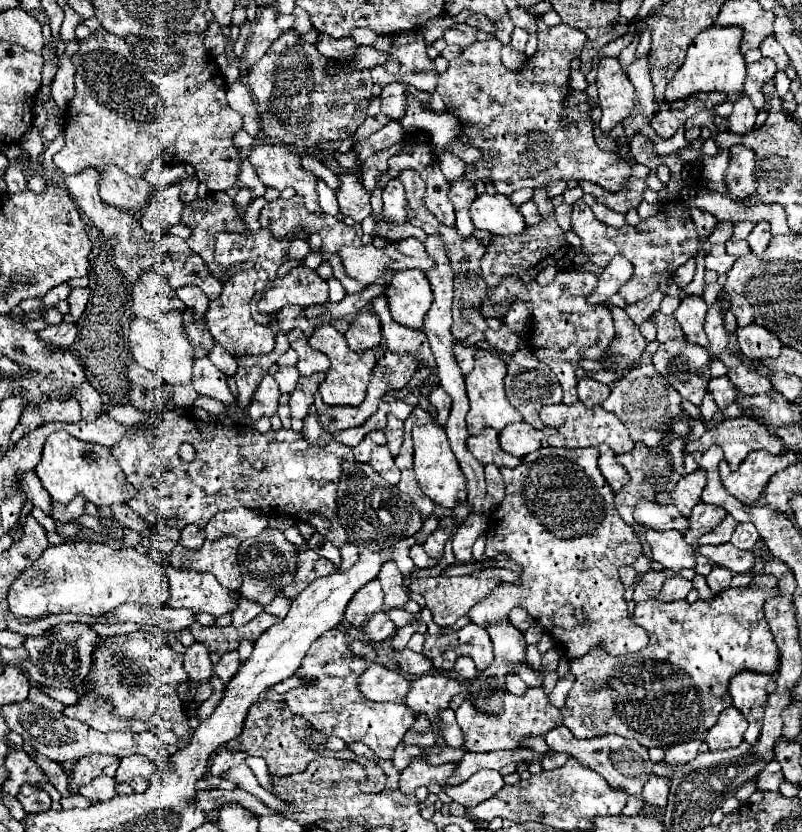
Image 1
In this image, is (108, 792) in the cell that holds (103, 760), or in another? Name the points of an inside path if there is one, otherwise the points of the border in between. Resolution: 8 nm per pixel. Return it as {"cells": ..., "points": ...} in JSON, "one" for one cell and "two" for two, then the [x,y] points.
{"cells":"two","points":[[78,794],[78,787],[84,786],[85,784],[92,782],[95,778],[97,778],[97,776],[100,776],[103,773]]}

